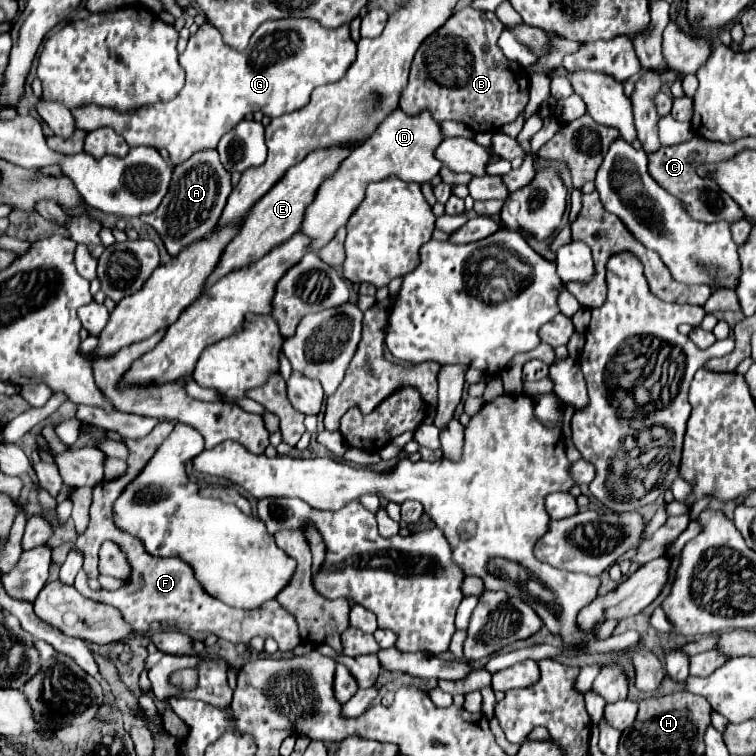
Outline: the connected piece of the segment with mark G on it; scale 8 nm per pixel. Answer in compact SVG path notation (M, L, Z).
M287 18L287 20L271 20L263 22L255 34L249 40L249 46L245 50L235 50L229 44L223 42L219 30L215 30L211 24L205 24L189 38L187 50L179 56L179 62L183 62L183 70L187 74L183 90L169 102L155 102L151 106L143 106L139 110L131 112L117 112L115 108L103 108L103 106L79 106L73 108L71 114L75 118L75 128L91 132L101 126L111 126L117 134L125 138L125 142L133 146L151 146L151 148L167 148L169 162L173 166L179 166L181 162L189 160L195 152L217 148L221 136L235 128L247 114L261 110L269 118L277 118L281 114L293 112L303 108L309 102L311 90L323 84L337 82L343 78L351 62L355 60L357 46L349 36L349 26L341 26L339 30L323 30L323 26L311 22L309 18Z

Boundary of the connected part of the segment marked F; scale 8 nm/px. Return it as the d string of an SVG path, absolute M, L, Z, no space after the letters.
M159 422L151 434L143 436L143 438L123 438L123 444L129 450L127 456L127 470L123 476L115 478L115 480L101 480L95 488L93 488L93 500L91 500L91 508L89 508L89 526L87 530L81 534L81 542L87 542L87 572L91 578L97 578L97 552L101 542L111 540L115 542L127 556L127 562L131 566L131 574L127 578L127 584L123 588L119 588L117 592L111 590L91 590L87 586L87 576L81 570L75 578L75 588L85 596L95 600L105 602L105 604L115 606L123 619L129 623L135 631L144 632L153 620L161 622L163 628L177 628L177 630L197 630L197 632L211 632L217 634L219 638L225 638L233 644L249 644L249 640L253 636L261 636L261 638L275 638L275 642L279 644L279 650L283 652L291 652L299 642L299 630L297 630L297 622L295 616L291 616L283 606L279 606L277 600L267 600L263 602L259 608L255 610L233 610L231 606L227 608L223 602L217 602L215 598L211 598L201 586L199 582L195 582L195 576L191 574L191 568L185 562L179 562L177 558L151 558L141 546L139 542L135 542L135 538L131 538L129 534L123 534L121 530L115 530L113 518L111 518L111 506L115 502L115 498L119 498L119 494L123 492L123 488L127 486L127 482L131 482L131 478L135 478L135 474L139 474L139 470L149 462L149 458L155 454L155 450L161 446L161 442L171 434L173 424L171 422Z

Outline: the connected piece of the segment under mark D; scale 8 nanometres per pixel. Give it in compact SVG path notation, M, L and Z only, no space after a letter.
M403 110L391 112L375 130L375 134L361 146L357 146L349 158L339 166L339 170L323 182L323 188L319 188L319 196L315 196L315 202L307 208L301 232L309 234L311 248L317 252L321 250L339 228L347 224L351 214L359 208L359 204L365 198L365 188L369 182L379 182L391 174L399 176L407 182L429 182L437 172L441 170L441 160L435 158L435 150L445 140L445 134L441 132L439 122L433 118L431 110L423 110L415 116L407 116Z

